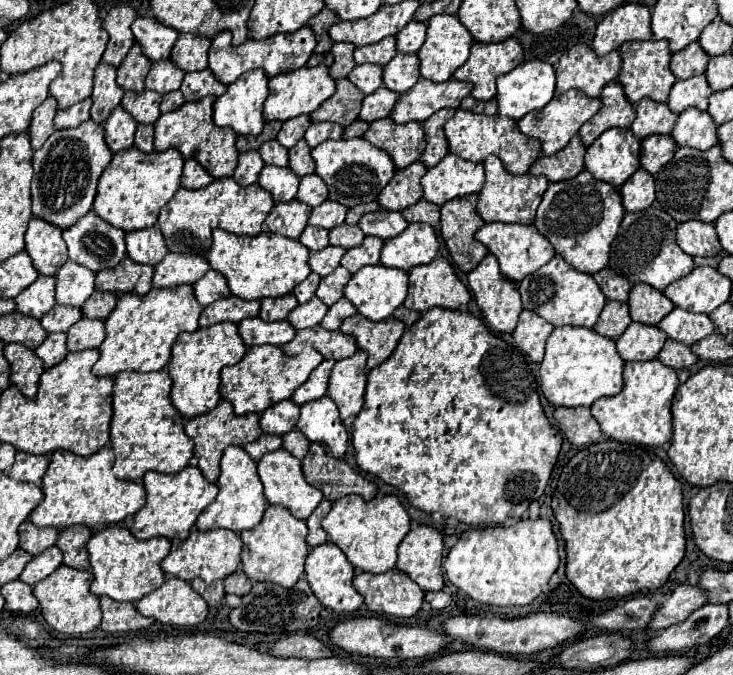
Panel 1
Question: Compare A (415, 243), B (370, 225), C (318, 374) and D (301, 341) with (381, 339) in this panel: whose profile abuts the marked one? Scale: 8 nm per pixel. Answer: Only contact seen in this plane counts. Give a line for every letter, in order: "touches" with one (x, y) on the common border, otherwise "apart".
A: apart
B: apart
C: apart
D: touches (351, 335)

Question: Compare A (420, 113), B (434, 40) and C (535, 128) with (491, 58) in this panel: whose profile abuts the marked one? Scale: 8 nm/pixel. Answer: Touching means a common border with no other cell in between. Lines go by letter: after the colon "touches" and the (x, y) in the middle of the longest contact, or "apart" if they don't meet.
A: touches (465, 81)
B: touches (465, 60)
C: apart

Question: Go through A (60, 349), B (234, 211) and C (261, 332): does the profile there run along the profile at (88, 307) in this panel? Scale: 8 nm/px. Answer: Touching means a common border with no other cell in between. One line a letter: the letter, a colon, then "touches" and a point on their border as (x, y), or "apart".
A: apart
B: apart
C: apart

